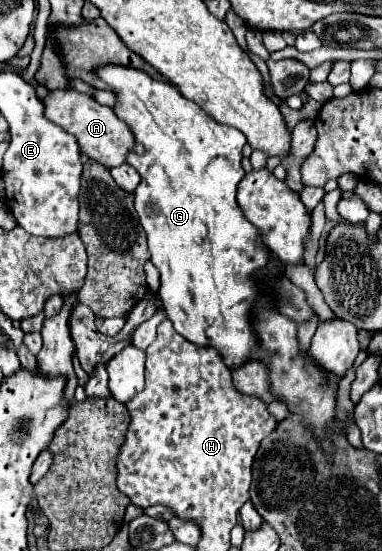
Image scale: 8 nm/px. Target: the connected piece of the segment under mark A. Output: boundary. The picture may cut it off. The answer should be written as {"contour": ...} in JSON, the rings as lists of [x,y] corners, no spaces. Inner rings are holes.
{"contour":[[[72,88],[48,92],[48,96],[44,98],[44,116],[50,122],[62,126],[66,132],[74,134],[80,144],[80,150],[88,158],[104,164],[106,168],[122,164],[126,160],[126,154],[136,146],[132,130],[122,120],[118,120],[108,106],[102,106],[92,96],[76,92]]]}

